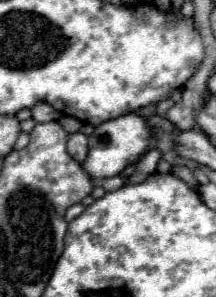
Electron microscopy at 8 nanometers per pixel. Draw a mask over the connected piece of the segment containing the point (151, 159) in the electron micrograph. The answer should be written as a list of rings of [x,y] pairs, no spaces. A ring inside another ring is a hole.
[[[148,150],[140,158],[140,162],[136,164],[136,174],[130,180],[126,180],[126,182],[142,182],[146,176],[150,176],[156,170],[158,160],[160,160],[160,152],[158,150]]]

